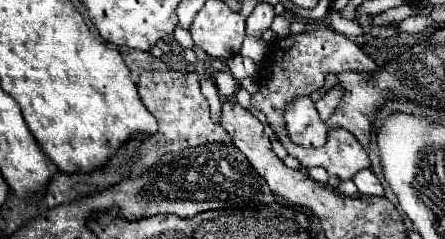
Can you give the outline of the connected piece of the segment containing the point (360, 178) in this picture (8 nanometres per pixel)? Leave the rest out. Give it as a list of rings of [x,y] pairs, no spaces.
[[[369,168],[359,170],[359,174],[353,176],[353,182],[359,188],[359,192],[365,196],[383,196],[383,186],[379,184],[379,180],[375,178],[375,174]]]

